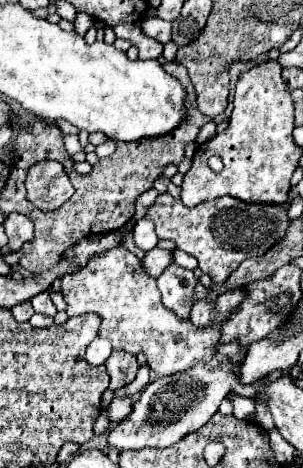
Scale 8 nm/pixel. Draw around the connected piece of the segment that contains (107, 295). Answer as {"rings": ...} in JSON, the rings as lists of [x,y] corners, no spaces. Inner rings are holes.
{"rings":[[[116,247],[100,253],[74,275],[62,279],[62,293],[68,315],[98,313],[102,317],[100,335],[112,341],[114,349],[124,349],[132,355],[144,353],[150,369],[158,377],[186,371],[198,363],[208,363],[218,355],[220,331],[214,327],[196,327],[190,319],[180,319],[162,305],[162,295],[156,279],[144,273],[140,259],[126,247]]]}

